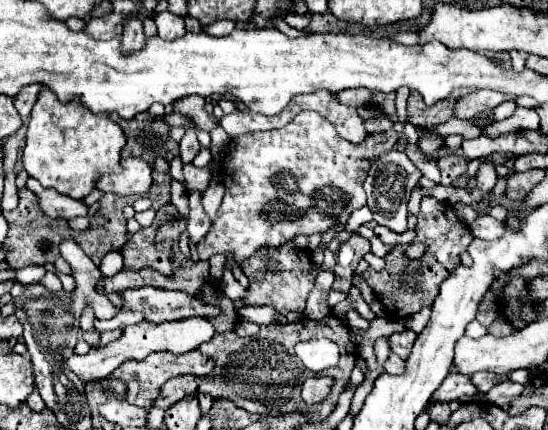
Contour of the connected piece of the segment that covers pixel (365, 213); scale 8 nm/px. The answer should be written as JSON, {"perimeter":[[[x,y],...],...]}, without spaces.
{"perimeter":[[[367,205],[354,211],[342,230],[354,232],[366,222],[373,220],[373,213]]]}

